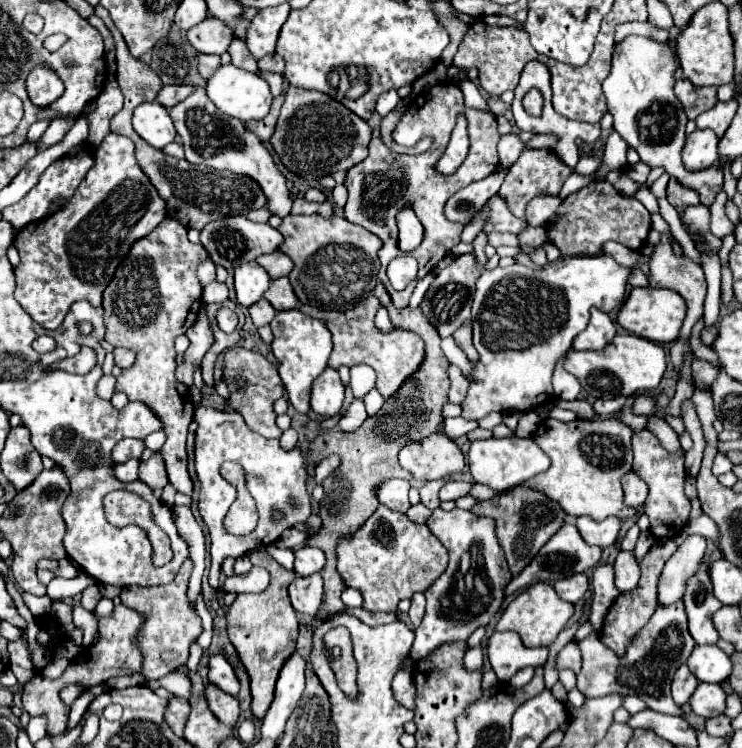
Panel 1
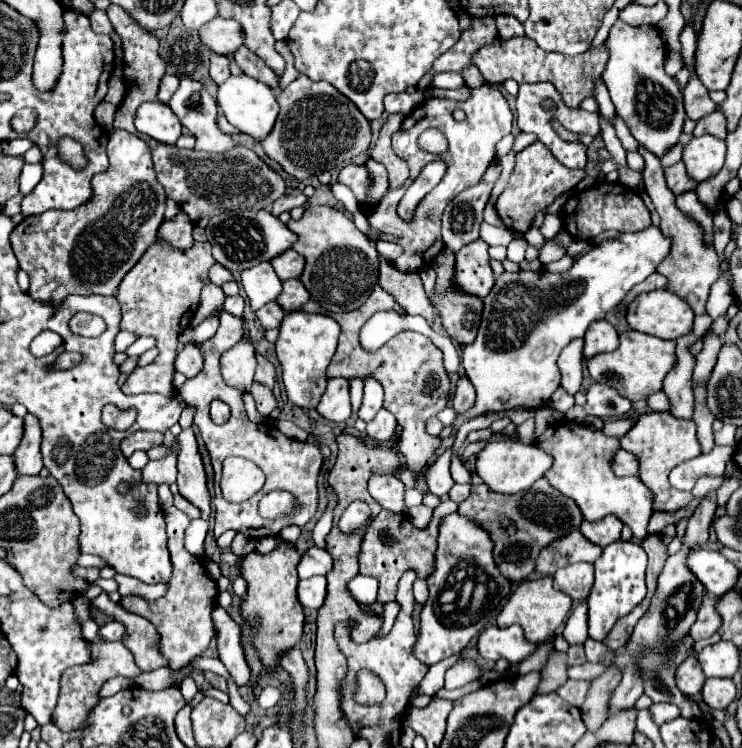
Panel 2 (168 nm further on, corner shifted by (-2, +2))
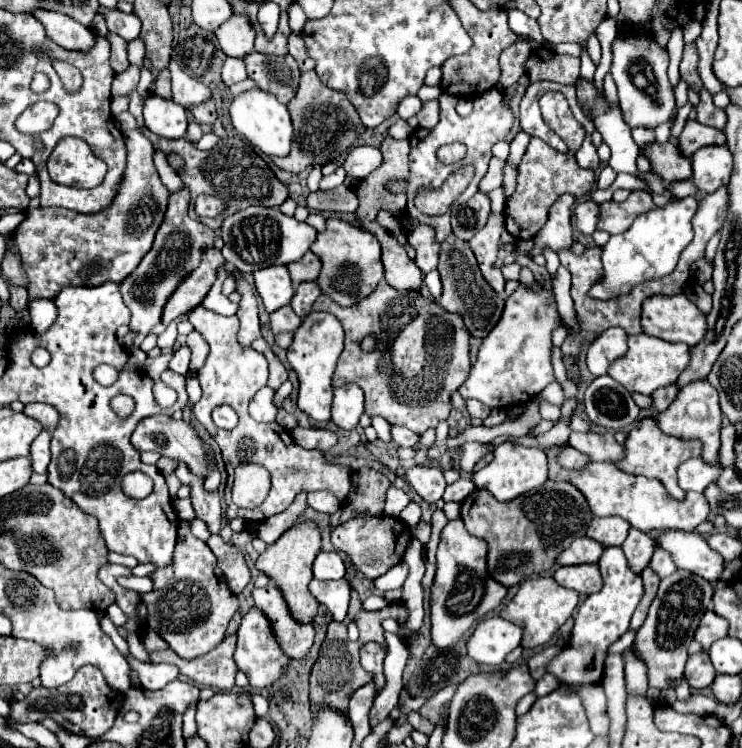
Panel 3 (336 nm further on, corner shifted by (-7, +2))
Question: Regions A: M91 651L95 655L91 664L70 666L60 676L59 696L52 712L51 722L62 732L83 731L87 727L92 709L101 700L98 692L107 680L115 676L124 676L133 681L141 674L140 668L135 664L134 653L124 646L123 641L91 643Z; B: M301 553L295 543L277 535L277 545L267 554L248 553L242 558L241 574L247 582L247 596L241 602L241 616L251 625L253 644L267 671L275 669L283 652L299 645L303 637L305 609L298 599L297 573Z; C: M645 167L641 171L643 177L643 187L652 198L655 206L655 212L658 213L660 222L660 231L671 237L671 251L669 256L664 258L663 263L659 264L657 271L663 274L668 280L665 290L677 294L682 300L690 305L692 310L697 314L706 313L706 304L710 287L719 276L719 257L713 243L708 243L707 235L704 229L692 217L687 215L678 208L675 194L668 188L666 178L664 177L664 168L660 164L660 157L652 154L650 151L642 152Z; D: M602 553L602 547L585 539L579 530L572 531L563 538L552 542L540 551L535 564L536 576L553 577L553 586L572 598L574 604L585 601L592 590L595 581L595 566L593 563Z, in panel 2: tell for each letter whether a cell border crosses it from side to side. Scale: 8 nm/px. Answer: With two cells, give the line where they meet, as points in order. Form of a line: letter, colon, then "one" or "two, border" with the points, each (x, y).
A: one
B: one
C: one
D: two, border (592, 563), (586, 561), (569, 563), (561, 567), (553, 576)

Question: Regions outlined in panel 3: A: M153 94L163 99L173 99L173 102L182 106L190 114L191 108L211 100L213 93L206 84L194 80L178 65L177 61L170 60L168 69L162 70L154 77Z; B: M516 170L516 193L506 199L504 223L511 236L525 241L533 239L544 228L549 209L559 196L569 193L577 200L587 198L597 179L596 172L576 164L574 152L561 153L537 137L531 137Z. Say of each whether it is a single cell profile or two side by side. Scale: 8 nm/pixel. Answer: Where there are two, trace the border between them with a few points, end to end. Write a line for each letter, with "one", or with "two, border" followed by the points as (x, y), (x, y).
A: two, border (168, 69), (171, 84), (172, 98)
B: one

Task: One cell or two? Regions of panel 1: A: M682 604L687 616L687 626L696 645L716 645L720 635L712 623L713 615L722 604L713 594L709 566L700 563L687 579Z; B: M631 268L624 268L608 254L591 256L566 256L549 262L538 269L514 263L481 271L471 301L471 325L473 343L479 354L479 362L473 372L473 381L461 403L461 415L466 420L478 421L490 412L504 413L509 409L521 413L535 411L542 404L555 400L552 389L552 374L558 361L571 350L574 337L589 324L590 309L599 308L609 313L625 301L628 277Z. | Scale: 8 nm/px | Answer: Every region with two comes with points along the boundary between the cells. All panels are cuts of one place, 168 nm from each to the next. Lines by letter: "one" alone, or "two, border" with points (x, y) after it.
A: one
B: one

